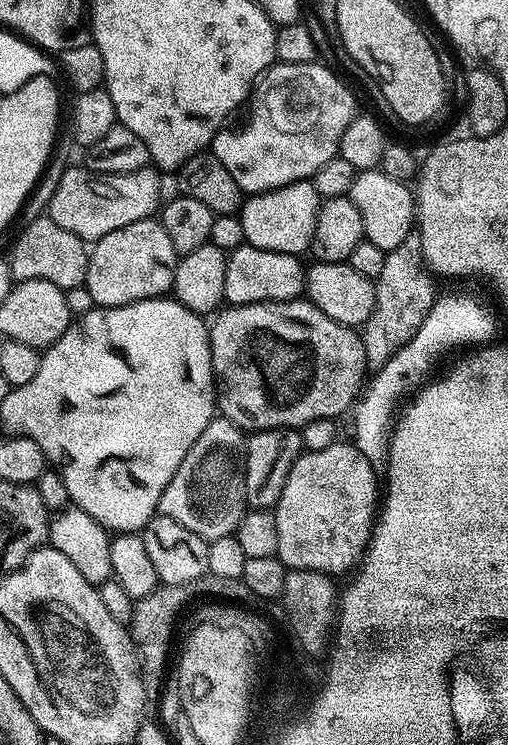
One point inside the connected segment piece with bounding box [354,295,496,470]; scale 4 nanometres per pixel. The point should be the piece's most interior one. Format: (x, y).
(454, 322)

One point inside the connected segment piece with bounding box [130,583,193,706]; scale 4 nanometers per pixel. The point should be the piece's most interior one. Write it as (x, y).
(153, 616)

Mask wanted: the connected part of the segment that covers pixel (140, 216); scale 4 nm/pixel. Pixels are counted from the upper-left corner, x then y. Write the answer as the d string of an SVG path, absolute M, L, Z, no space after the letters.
M83 166L65 168L48 203L46 214L62 230L70 230L79 240L95 242L122 226L155 217L161 207L160 176L155 167L134 170L130 174L102 174Z

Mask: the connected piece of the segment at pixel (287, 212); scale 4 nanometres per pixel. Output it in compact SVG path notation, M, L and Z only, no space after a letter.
M299 180L269 192L249 195L238 213L245 241L255 248L291 256L307 253L312 247L314 226L321 203L322 198L318 190L314 190L311 180Z

